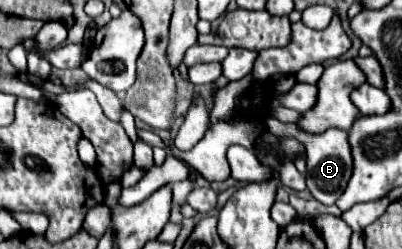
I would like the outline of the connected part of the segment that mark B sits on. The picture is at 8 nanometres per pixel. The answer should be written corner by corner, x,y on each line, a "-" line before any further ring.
268,115
264,119
264,125
276,135
276,137
292,137
298,139
304,147
306,147
306,161
308,161
308,171
306,171
306,183
308,189
312,191
314,199
318,199
324,205
332,205
336,203
336,199
342,195
342,191
346,189
350,177
352,177
352,151
350,151
350,141
348,141
348,131
342,129
326,129
322,133
314,133
310,135
308,131
302,131
300,127
296,127
296,123
282,123
276,117

